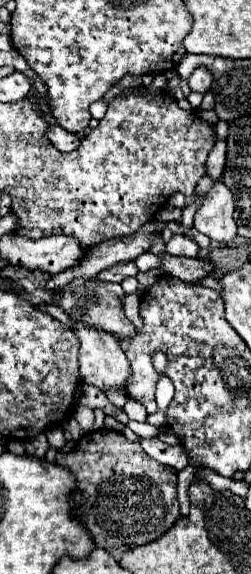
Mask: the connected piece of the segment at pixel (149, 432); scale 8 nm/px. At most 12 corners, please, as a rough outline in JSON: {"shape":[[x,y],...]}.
{"shape":[[129,420],[129,426],[141,438],[155,438],[159,430],[151,424]]}

